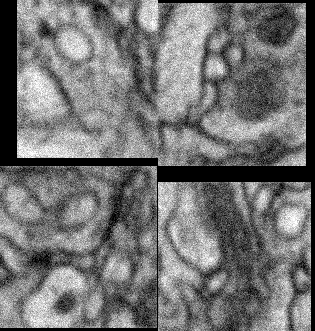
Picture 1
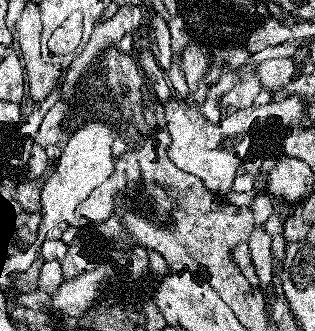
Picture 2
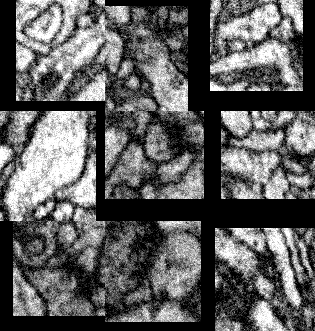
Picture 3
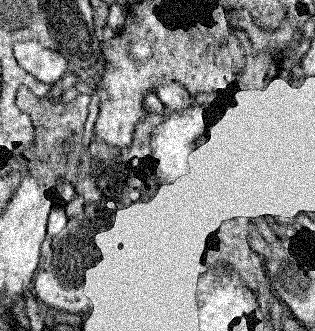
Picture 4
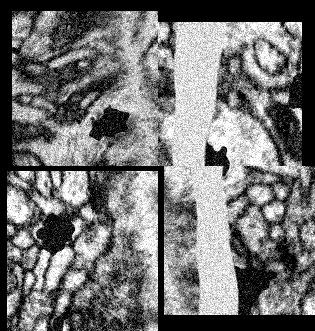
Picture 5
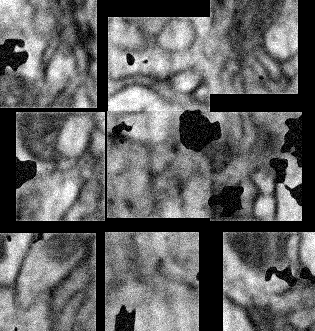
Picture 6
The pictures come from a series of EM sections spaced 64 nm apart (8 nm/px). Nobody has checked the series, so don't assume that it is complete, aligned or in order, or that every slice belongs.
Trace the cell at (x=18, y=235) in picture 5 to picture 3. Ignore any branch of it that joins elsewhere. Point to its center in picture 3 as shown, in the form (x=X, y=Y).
(x=307, y=180)

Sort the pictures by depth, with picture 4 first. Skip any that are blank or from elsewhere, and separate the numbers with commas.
4, 6, 1, 2, 3, 5

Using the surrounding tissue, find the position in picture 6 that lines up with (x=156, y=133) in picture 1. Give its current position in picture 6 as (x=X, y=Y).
(x=67, y=302)

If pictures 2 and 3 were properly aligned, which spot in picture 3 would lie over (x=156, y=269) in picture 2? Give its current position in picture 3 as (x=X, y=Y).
(x=146, y=228)

